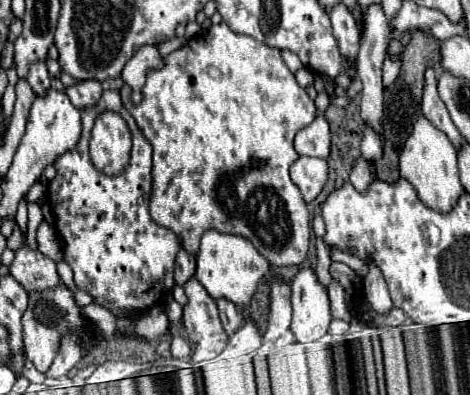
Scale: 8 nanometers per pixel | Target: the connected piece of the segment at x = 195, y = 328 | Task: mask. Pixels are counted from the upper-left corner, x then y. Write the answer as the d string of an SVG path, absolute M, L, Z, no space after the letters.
M188 279L184 285L188 305L184 307L184 327L194 343L192 361L204 361L216 357L228 343L228 335L222 329L218 319L216 301L196 283L196 279Z

